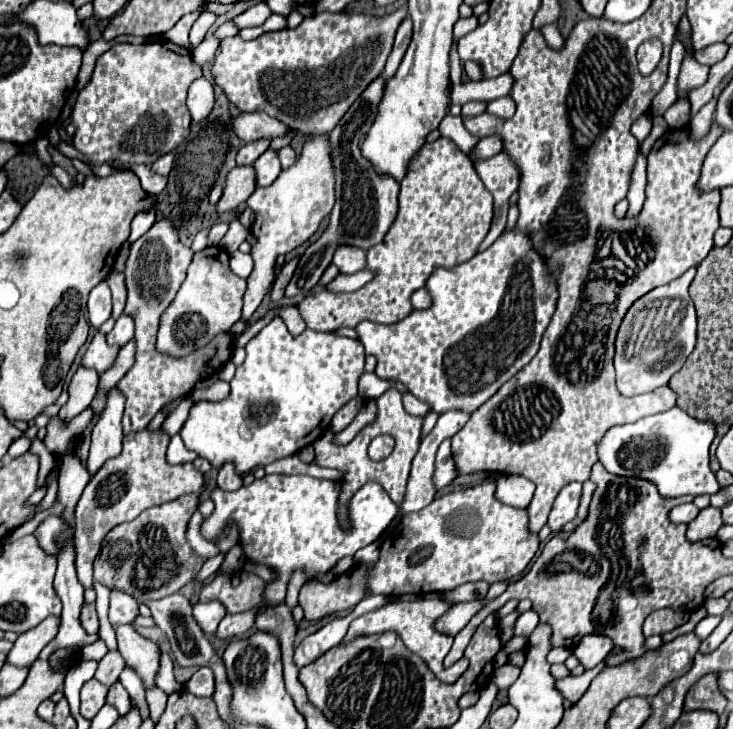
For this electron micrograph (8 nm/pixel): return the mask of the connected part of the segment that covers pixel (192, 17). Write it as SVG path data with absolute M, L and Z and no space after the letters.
M204 3L198 11L192 11L190 15L184 15L182 19L180 19L180 23L176 23L174 25L174 29L170 29L170 31L166 31L162 37L164 39L170 39L170 41L174 41L174 43L178 43L178 45L182 45L182 47L190 47L188 45L188 31L190 31L190 27L192 27L192 23L204 13L208 9L208 5Z

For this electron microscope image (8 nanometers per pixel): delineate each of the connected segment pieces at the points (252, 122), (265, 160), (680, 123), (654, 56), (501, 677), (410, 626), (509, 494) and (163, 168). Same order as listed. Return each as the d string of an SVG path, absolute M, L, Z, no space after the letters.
M242 113L234 119L234 131L240 139L258 141L258 139L274 139L274 137L286 137L292 129L288 129L284 123L278 123L278 119L270 119L270 115L258 113Z
M268 149L264 155L260 155L254 161L254 171L256 171L256 187L270 185L282 171L280 169L280 161L276 157L276 151Z
M680 99L680 101L676 101L672 107L666 109L664 119L666 119L666 123L668 123L672 129L678 129L678 127L684 127L684 125L686 125L688 113L690 113L690 101L688 101L688 99Z
M650 39L638 47L638 69L642 75L650 75L662 57L662 43L658 39Z
M508 662L501 667L496 667L492 681L494 681L500 689L508 689L508 687L518 679L520 671L520 667L514 666Z
M416 599L416 601L392 601L388 605L384 605L380 611L372 611L372 613L366 613L358 619L354 619L350 623L350 629L346 633L346 639L342 639L340 645L346 645L350 641L354 641L356 637L362 637L362 635L378 635L378 633L386 633L386 631L394 631L400 635L400 639L404 641L404 645L416 653L418 657L422 657L428 667L432 669L432 673L444 681L444 683L452 683L460 677L460 673L466 669L466 663L456 663L456 667L450 667L450 669L444 669L442 661L446 657L446 653L450 651L452 647L452 637L446 635L446 633L440 633L436 631L434 623L450 609L454 607L454 603L450 601L442 601L442 599Z
M500 475L496 479L496 497L512 507L528 507L532 495L534 495L534 483L524 477L514 475Z
M168 153L168 155L162 155L158 161L152 163L152 171L158 173L158 175L168 175L170 169L172 169L172 161L174 161L174 153Z

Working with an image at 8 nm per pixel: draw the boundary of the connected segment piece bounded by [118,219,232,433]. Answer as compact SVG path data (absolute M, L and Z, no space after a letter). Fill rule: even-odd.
M158 219L148 229L148 233L142 235L138 241L134 241L130 247L130 255L124 269L126 287L128 287L128 301L126 301L124 313L132 315L136 323L136 333L134 333L136 361L118 383L118 389L126 395L126 409L122 417L124 433L146 429L152 417L168 401L188 395L198 379L206 379L218 373L232 355L232 337L228 333L218 335L208 343L208 347L202 347L192 355L180 357L180 359L160 355L156 350L160 315L170 305L170 299L174 299L178 287L186 279L186 269L192 261L192 255L194 255L192 249L180 243L178 219Z

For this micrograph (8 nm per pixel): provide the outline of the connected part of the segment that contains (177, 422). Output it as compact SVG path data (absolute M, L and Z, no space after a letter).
M186 397L186 399L178 405L178 409L166 417L166 421L162 423L162 431L166 431L166 435L174 437L174 435L182 429L184 419L188 417L188 407L192 407L192 399L190 399L190 397Z

